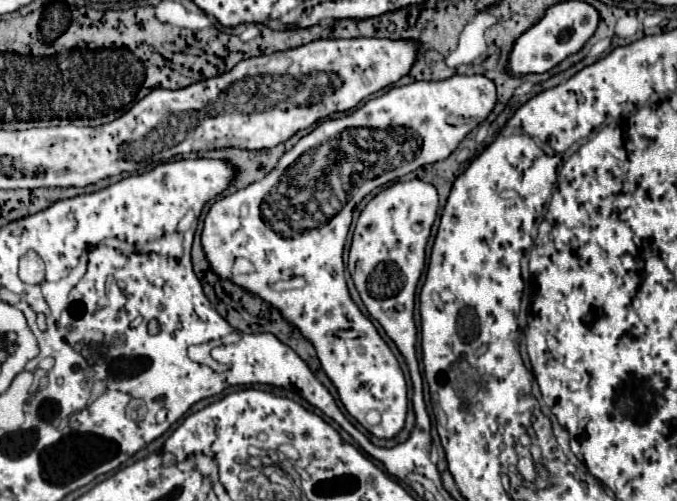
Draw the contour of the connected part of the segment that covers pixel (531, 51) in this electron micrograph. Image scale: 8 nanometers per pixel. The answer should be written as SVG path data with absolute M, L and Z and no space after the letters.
M564 1L554 7L548 7L546 15L516 41L510 53L510 71L516 75L550 71L562 59L582 49L582 45L594 35L598 19L598 11L582 1Z

